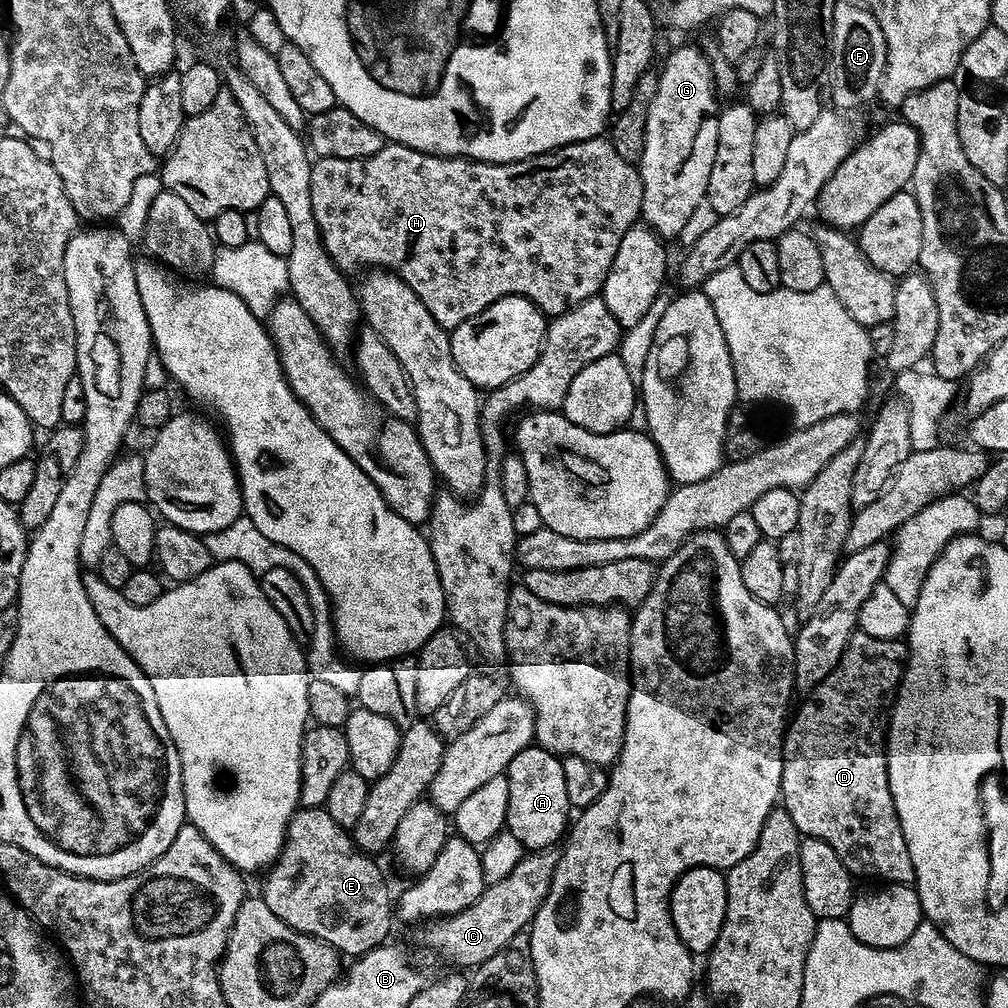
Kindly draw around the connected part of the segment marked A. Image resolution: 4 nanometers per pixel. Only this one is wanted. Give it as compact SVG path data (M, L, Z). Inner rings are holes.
M529 746L514 754L506 775L510 786L510 802L506 806L504 819L506 831L514 834L514 838L518 838L518 842L522 842L526 850L548 850L559 845L570 828L570 805L566 798L566 774L562 774L561 757L547 752L545 748Z

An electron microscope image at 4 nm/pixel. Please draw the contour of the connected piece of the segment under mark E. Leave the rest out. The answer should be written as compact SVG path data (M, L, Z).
M324 807L300 808L290 818L284 845L280 851L280 857L267 869L266 875L268 875L268 881L264 884L262 899L266 902L266 906L270 906L270 910L274 910L274 914L278 914L278 918L282 918L282 922L286 922L286 926L290 926L307 936L313 936L316 940L325 940L331 948L336 949L337 952L343 954L345 957L355 958L362 956L364 953L374 950L378 945L385 943L389 939L388 931L392 928L392 920L394 921L394 896L388 893L388 884L384 881L383 870L372 860L375 859L369 853L362 852L356 847L356 843L352 840L349 829L338 826L338 822L334 822L334 818L330 818L330 814Z

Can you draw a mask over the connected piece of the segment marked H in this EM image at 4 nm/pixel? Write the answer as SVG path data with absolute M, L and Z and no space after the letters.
M597 138L579 140L552 152L543 152L525 160L515 160L505 164L491 164L485 160L466 160L462 156L436 156L432 152L420 152L405 144L385 143L378 154L370 158L326 158L319 157L313 163L310 174L310 202L314 205L314 220L318 222L318 230L322 234L322 242L326 246L326 254L345 274L363 273L365 270L383 270L393 272L418 298L422 298L422 306L430 310L434 322L438 322L445 330L458 327L466 318L474 318L474 314L482 314L486 306L498 302L507 296L521 296L534 302L545 317L561 316L571 308L577 308L591 296L597 295L604 287L604 279L612 269L614 254L618 254L618 246L622 238L626 238L626 230L637 227L642 210L642 178L637 165L626 162L626 158L614 150L611 139Z

